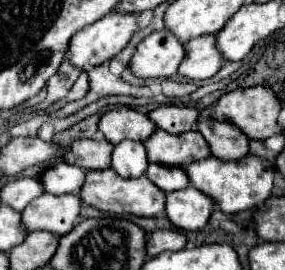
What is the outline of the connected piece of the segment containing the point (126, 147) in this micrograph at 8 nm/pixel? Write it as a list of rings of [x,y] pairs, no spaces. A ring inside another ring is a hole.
[[[121,141],[115,145],[111,153],[111,169],[117,171],[119,177],[131,179],[141,177],[145,173],[145,167],[149,165],[145,145],[137,141]]]

